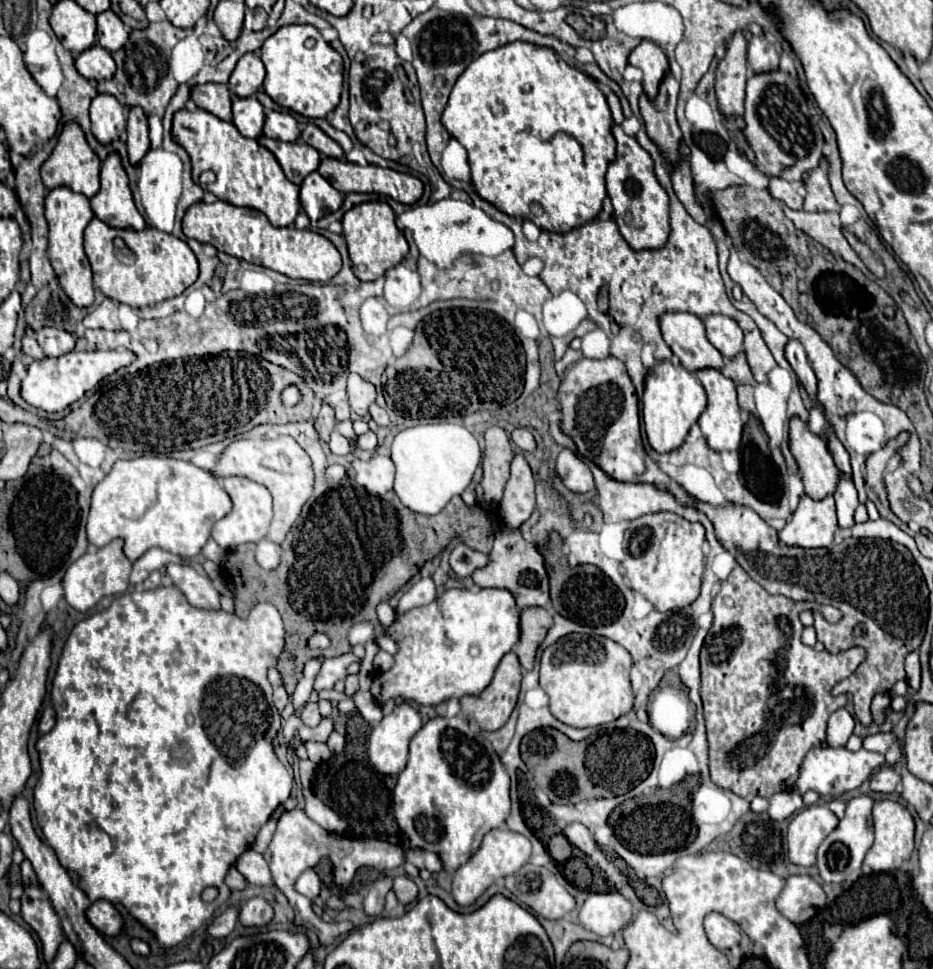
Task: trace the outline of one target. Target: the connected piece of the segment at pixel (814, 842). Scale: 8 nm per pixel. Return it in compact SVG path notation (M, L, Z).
M814 804L798 812L788 826L790 860L798 866L812 866L818 846L836 826L838 818L828 804Z

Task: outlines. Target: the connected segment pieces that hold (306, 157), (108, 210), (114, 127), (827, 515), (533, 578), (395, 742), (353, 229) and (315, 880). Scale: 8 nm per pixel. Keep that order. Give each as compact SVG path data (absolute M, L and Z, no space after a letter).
M260 136L258 142L276 156L286 178L294 184L300 184L320 164L320 152L304 142L276 142L268 136Z
M110 152L102 162L100 170L100 190L90 198L94 214L114 228L144 230L146 220L136 210L132 192L128 188L128 176L122 168L120 154Z
M98 94L90 106L92 132L102 144L120 138L126 128L126 110L112 94Z
M802 496L790 522L778 532L780 542L800 548L826 548L834 540L838 528L834 498L826 496L822 500L812 500Z
M504 528L488 554L488 564L484 568L476 568L472 580L482 588L506 588L516 596L518 608L528 606L546 606L550 602L550 580L544 568L544 554L538 550L536 542L528 542L522 538L518 530Z
M398 704L392 714L384 716L372 728L368 738L370 762L382 774L398 774L408 762L408 742L420 726L420 712L412 704Z
M362 202L354 208L350 208L344 218L342 218L342 226L344 226L344 238L348 244L348 252L350 252L350 260L352 260L352 268L354 274L360 280L376 280L380 276L384 276L384 272L396 264L400 264L400 260L408 254L408 242L402 236L402 232L396 228L394 224L394 212L386 202Z
M306 870L298 880L296 880L296 890L300 894L304 894L306 898L314 900L320 892L320 878L316 876L314 870Z

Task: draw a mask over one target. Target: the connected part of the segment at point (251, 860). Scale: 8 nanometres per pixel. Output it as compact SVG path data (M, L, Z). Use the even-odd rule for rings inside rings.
M246 850L236 862L234 868L252 884L272 884L272 876L270 876L270 868L268 862L264 860L262 854L254 852L254 850Z

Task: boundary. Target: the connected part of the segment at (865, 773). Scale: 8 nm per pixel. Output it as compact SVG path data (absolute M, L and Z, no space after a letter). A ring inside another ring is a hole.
M832 746L816 748L806 754L802 770L800 770L800 778L796 780L792 790L798 794L804 794L806 790L816 790L822 796L840 796L844 792L858 788L882 764L884 764L884 756L878 752L868 752L868 750L850 752L846 748L832 748Z

